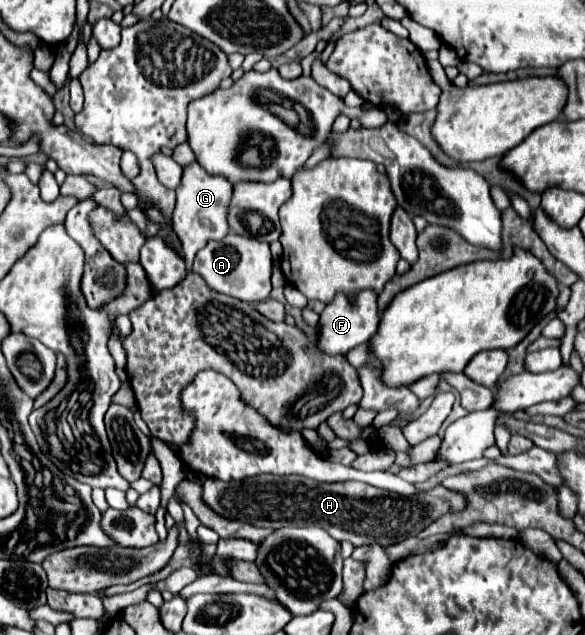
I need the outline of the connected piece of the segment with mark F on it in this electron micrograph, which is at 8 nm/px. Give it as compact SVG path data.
M361 291L361 295L357 295L355 305L345 301L345 295L337 295L337 299L333 299L333 303L329 303L319 317L317 349L331 355L331 357L333 355L347 355L353 347L357 347L359 343L367 343L375 335L377 315L379 315L377 295L373 295L373 291Z

